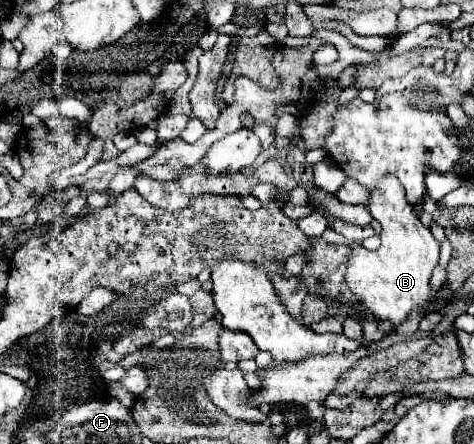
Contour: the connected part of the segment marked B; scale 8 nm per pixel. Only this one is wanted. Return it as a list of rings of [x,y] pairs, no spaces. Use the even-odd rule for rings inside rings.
[[[383,176],[379,180],[379,186],[371,190],[369,202],[365,206],[381,224],[381,246],[373,252],[357,244],[351,246],[345,282],[355,294],[359,308],[369,310],[377,320],[387,320],[393,326],[399,326],[411,316],[411,312],[423,310],[431,304],[429,280],[439,260],[439,242],[433,238],[431,230],[421,224],[421,220],[413,212],[413,206],[405,198],[403,186],[399,184],[399,180],[395,180],[395,176]]]

